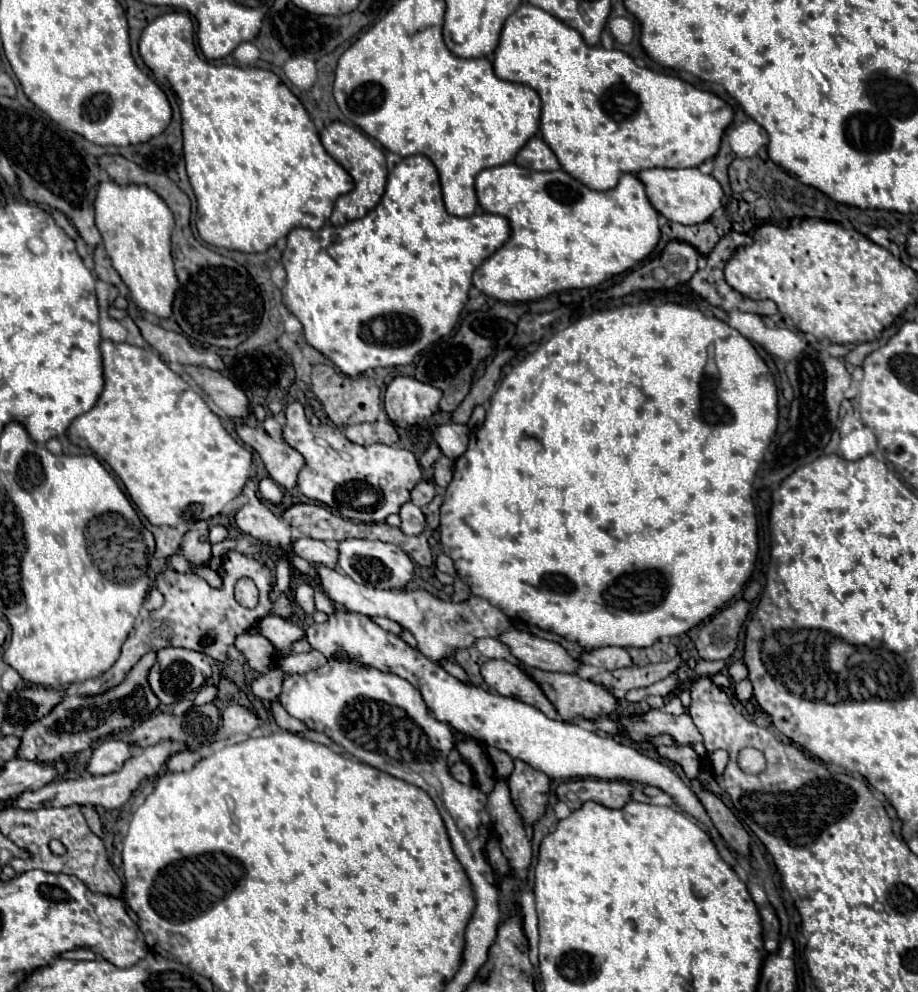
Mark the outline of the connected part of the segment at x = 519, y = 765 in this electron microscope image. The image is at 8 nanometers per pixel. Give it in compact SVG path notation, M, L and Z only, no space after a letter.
M514 760L514 770L508 778L508 786L514 806L522 814L526 826L532 826L538 818L542 818L550 790L550 778L544 772L534 770L522 760Z

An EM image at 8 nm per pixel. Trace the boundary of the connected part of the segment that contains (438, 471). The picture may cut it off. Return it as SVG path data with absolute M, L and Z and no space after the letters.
M440 456L434 464L434 482L440 488L446 488L452 480L452 474L454 474L454 462L448 460L446 456Z

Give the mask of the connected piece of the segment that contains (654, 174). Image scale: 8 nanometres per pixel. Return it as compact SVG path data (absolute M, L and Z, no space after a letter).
M650 168L640 172L640 180L646 186L646 194L652 206L672 222L678 224L702 224L716 210L722 208L724 190L714 176L702 174L698 168L670 170L670 168Z

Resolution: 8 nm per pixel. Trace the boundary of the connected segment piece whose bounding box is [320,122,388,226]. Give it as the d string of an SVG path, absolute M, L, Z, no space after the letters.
M342 122L328 124L320 132L320 138L322 138L322 144L328 150L328 154L340 166L344 166L344 170L354 178L354 190L336 200L334 212L330 216L332 226L342 226L342 224L346 224L350 220L366 216L380 202L380 198L384 194L384 186L386 186L386 176L388 176L386 158L384 158L384 152L380 148L376 148L372 138L368 138L364 132L360 132L360 130L352 128L352 126L346 126Z

